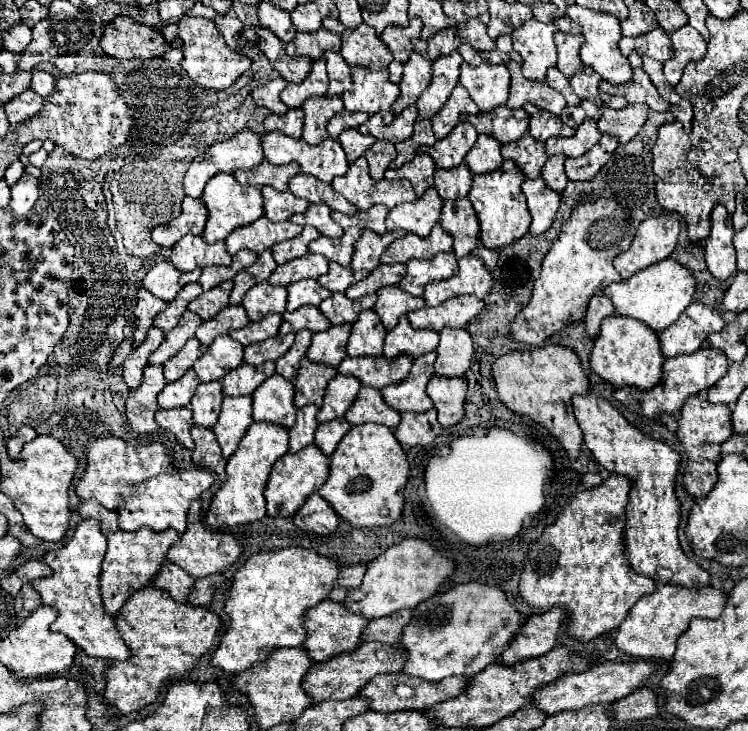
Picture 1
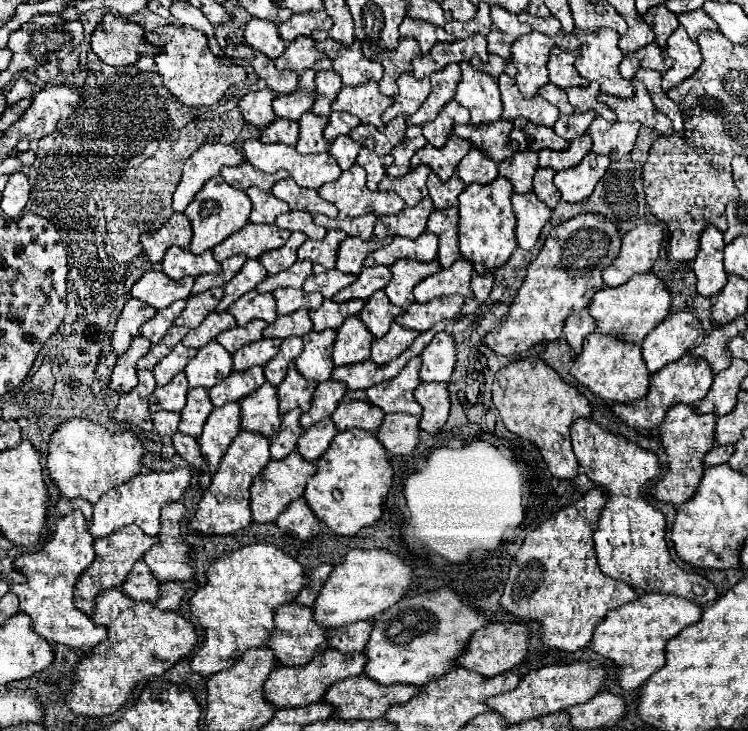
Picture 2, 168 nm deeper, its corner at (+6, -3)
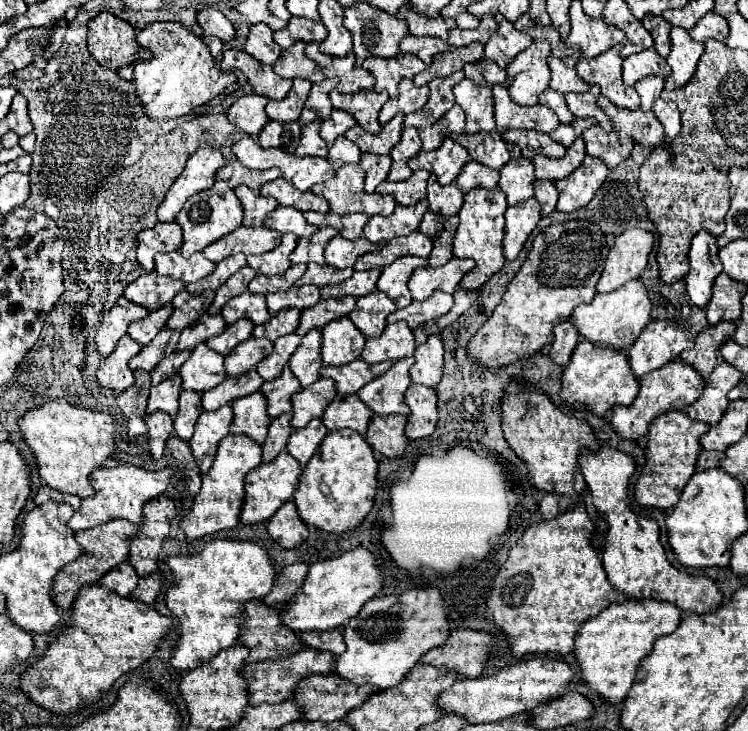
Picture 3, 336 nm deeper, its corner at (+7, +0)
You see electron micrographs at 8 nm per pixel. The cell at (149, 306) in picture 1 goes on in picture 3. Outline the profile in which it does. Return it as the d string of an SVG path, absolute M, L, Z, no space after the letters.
M119 297L117 303L113 305L113 309L109 309L103 315L101 327L97 329L97 349L103 357L111 355L111 351L117 347L119 339L127 333L127 327L139 319L145 319L149 315L149 311L145 311L145 307L139 307L137 303L127 301L125 297Z

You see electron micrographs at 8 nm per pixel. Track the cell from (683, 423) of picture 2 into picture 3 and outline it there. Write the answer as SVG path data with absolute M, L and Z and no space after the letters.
M667 411L659 415L651 427L649 427L649 443L647 443L647 465L635 483L635 499L643 507L659 507L659 509L671 509L677 505L679 495L685 487L685 483L695 473L695 463L701 453L699 437L709 431L709 425L701 421L693 421L683 411Z

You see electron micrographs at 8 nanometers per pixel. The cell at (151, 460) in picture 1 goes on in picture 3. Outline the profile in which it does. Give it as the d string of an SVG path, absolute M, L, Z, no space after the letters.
M49 403L47 407L41 405L27 411L19 419L21 433L37 459L39 475L51 489L79 495L81 499L93 497L93 473L97 471L97 467L107 465L117 449L113 435L117 429L115 413L117 403L113 413L83 409L71 403Z

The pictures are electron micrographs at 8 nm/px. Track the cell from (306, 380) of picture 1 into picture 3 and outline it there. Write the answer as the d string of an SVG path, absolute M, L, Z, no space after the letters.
M285 365L283 373L273 379L273 381L265 381L261 387L263 395L267 397L267 413L271 417L277 417L281 413L291 413L293 405L291 405L291 395L301 391L301 385L297 381L297 377L293 375L293 371Z

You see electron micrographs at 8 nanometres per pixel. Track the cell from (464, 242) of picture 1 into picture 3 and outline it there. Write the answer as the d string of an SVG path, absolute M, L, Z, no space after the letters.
M433 211L425 213L419 225L419 231L423 231L425 235L433 239L433 251L429 255L429 265L437 267L437 265L447 263L453 257L453 237L455 237L457 225L459 225L457 215L443 217Z

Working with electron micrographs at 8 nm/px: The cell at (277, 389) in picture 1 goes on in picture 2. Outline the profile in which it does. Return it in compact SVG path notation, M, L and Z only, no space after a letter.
M264 382L254 394L250 394L250 398L242 398L238 404L242 410L242 430L252 430L266 438L274 438L274 434L278 434L282 416L278 412L278 396L274 386Z

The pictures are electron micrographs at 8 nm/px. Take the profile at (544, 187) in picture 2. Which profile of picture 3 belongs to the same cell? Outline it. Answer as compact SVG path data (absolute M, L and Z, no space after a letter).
M537 179L535 181L535 199L541 203L543 215L549 215L555 209L557 197L559 197L559 193L557 193L553 181L549 181L549 179Z

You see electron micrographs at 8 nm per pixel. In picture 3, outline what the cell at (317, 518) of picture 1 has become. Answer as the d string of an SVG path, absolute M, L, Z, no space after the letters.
M287 501L267 523L267 531L269 535L279 541L283 547L293 549L299 547L307 537L309 537L309 529L307 525L301 521L295 503Z

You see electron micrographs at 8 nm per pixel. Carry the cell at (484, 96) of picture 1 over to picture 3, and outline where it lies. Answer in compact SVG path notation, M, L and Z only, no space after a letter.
M465 77L461 83L455 85L455 99L467 115L465 133L495 131L493 95L489 85L477 85L473 79Z

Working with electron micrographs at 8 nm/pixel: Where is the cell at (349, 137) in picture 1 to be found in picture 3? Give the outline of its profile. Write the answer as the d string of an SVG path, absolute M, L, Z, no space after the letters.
M341 135L341 137L337 137L337 141L331 145L327 159L329 159L329 163L331 163L335 169L339 169L339 167L343 167L343 165L347 165L347 163L359 163L359 155L361 155L359 147L357 147L353 141L349 141L345 135Z

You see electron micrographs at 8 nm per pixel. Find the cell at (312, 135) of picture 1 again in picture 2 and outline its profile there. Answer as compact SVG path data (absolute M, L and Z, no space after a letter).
M306 112L298 124L300 124L300 138L298 138L296 150L300 154L314 154L314 152L330 150L330 142L322 136L328 124L326 116L316 116L312 112Z

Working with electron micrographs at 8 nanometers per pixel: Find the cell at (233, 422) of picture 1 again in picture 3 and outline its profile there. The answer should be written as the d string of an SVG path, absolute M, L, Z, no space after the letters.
M225 405L217 411L203 411L195 425L195 451L193 457L201 469L207 473L215 461L215 453L219 441L229 435L229 427L233 421L231 405Z

